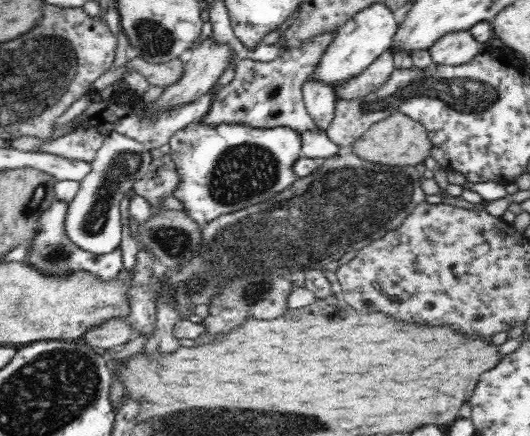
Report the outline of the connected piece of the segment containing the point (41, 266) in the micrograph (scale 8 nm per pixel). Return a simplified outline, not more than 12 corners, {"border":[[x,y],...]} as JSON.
{"border":[[56,199],[27,240],[23,262],[46,277],[83,271],[118,279],[122,247],[100,255],[66,232],[69,201]]}

